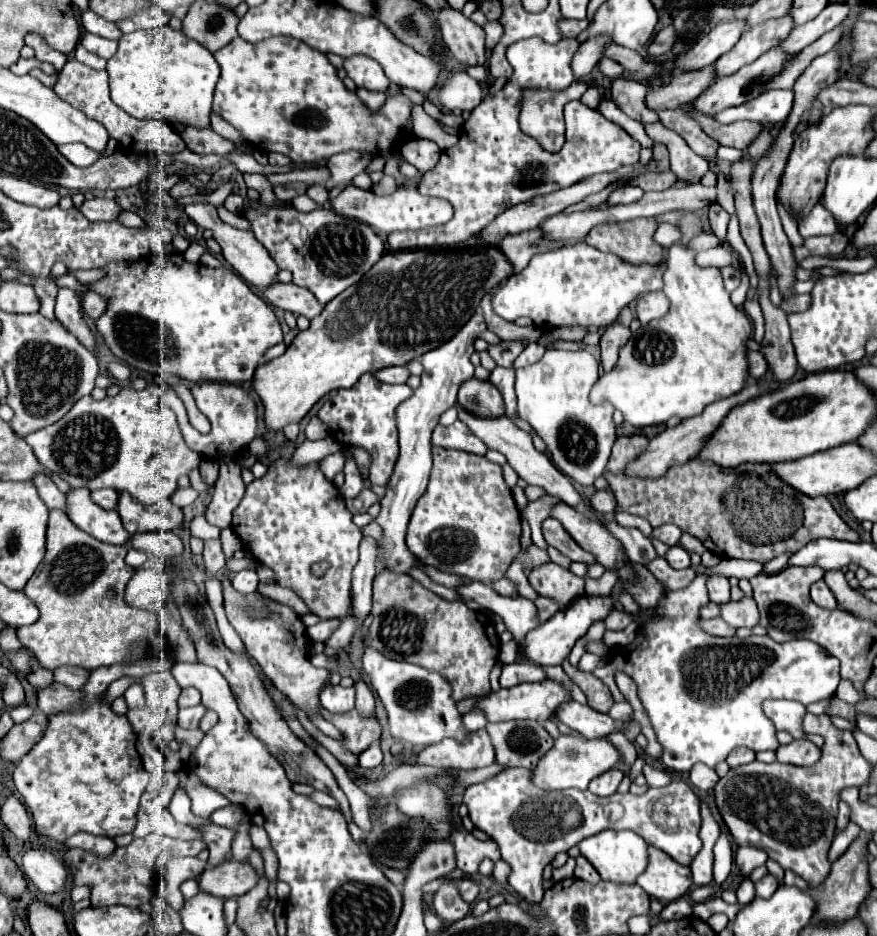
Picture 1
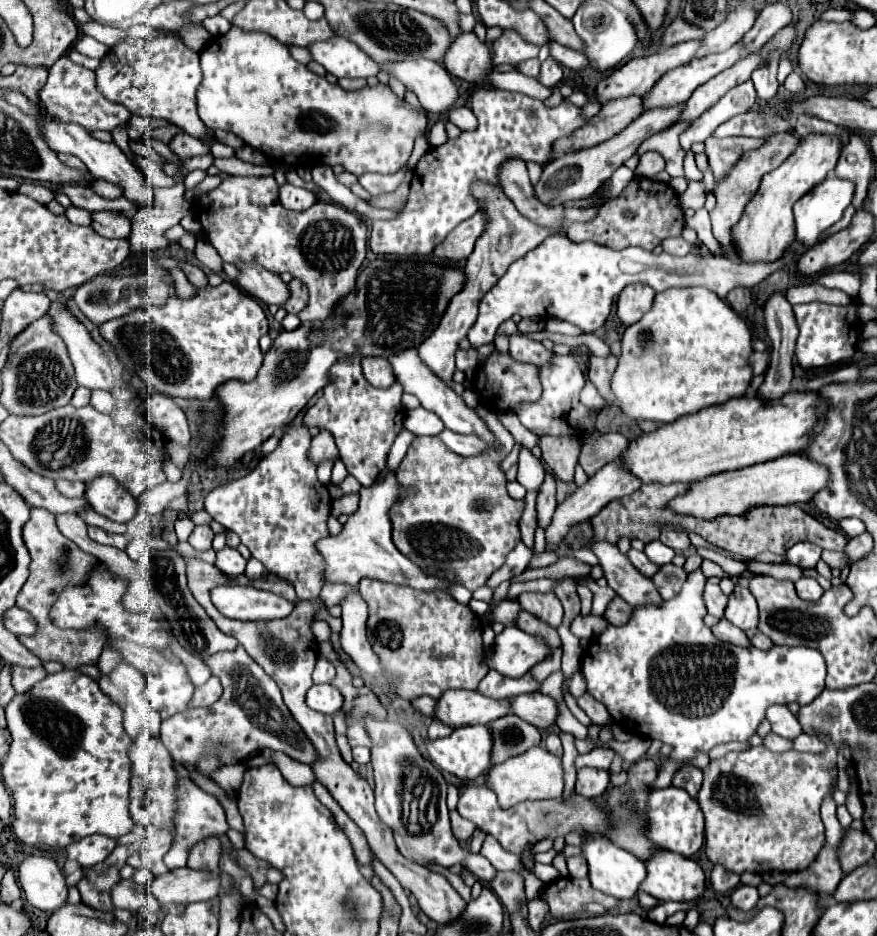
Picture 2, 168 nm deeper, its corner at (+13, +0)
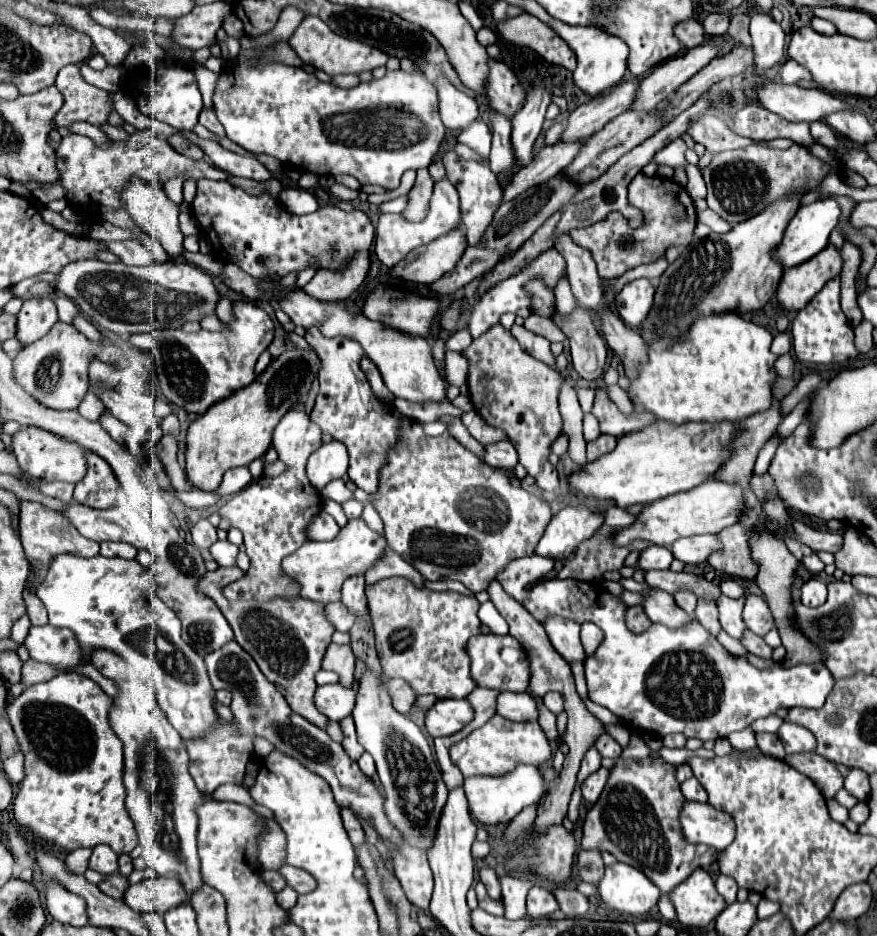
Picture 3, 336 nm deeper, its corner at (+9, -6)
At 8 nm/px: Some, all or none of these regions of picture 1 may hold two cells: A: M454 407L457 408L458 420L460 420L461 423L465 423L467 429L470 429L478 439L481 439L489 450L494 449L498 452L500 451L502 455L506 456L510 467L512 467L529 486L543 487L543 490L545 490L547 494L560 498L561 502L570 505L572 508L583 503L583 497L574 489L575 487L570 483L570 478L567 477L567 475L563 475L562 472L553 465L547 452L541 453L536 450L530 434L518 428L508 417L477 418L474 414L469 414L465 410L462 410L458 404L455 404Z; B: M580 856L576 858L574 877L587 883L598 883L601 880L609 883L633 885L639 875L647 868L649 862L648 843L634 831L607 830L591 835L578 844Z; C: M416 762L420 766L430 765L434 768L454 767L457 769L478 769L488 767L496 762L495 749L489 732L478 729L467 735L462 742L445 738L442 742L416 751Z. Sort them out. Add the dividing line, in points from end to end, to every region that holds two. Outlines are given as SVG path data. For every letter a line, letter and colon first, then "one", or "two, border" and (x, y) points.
A: one
B: two, border (580, 854), (589, 860), (601, 879)
C: one

